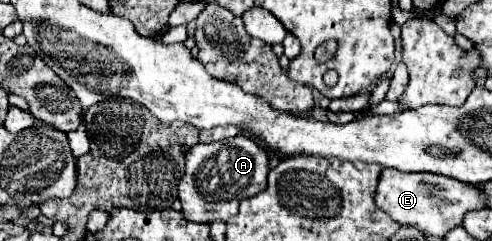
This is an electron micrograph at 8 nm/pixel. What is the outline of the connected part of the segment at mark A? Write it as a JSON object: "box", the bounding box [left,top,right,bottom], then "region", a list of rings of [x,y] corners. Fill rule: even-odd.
{"box":[177,134,269,222],"region":[[[239,134],[211,144],[195,144],[185,152],[185,176],[177,186],[181,212],[189,222],[215,222],[227,220],[237,214],[239,202],[255,196],[267,184],[269,156],[253,138]]]}

